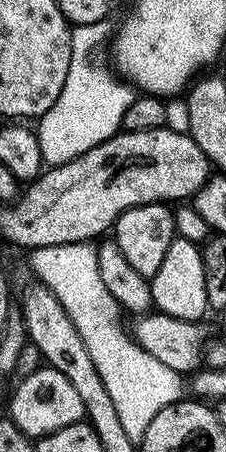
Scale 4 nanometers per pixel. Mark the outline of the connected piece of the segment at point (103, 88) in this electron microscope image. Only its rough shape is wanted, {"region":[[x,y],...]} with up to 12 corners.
{"region":[[109,19],[71,31],[60,98],[37,121],[58,165],[121,129],[136,92],[98,51]]}

